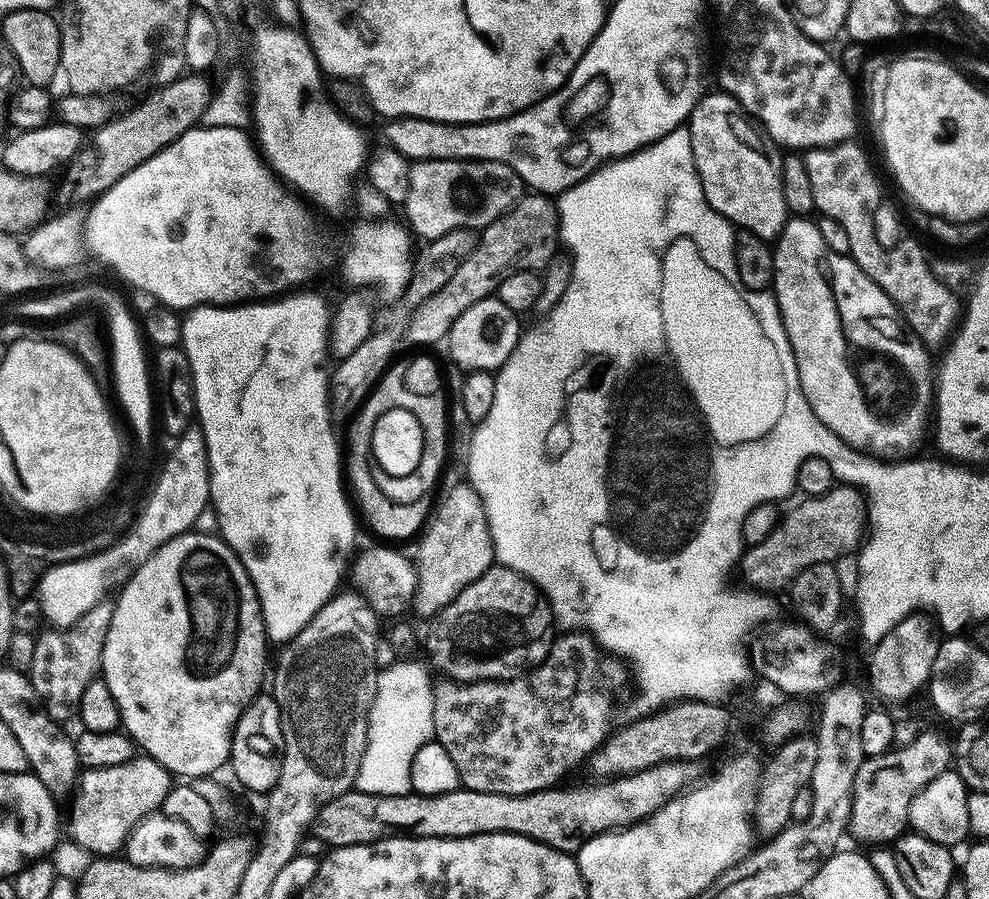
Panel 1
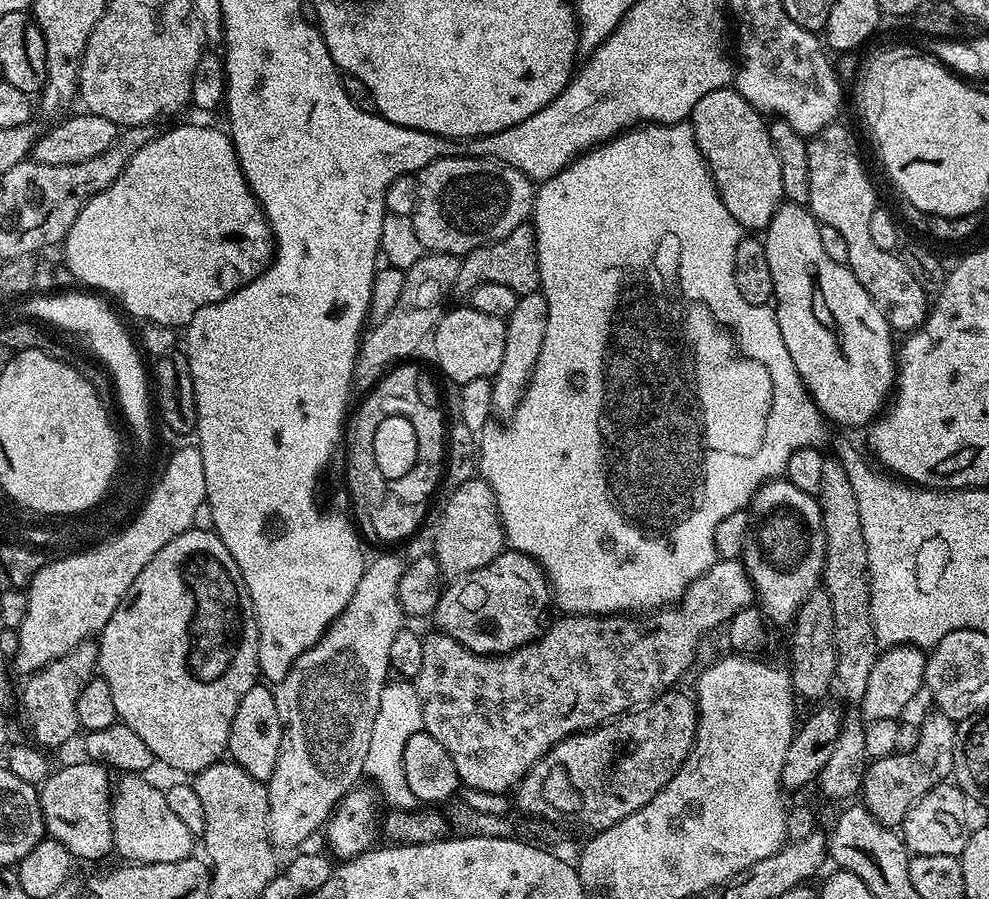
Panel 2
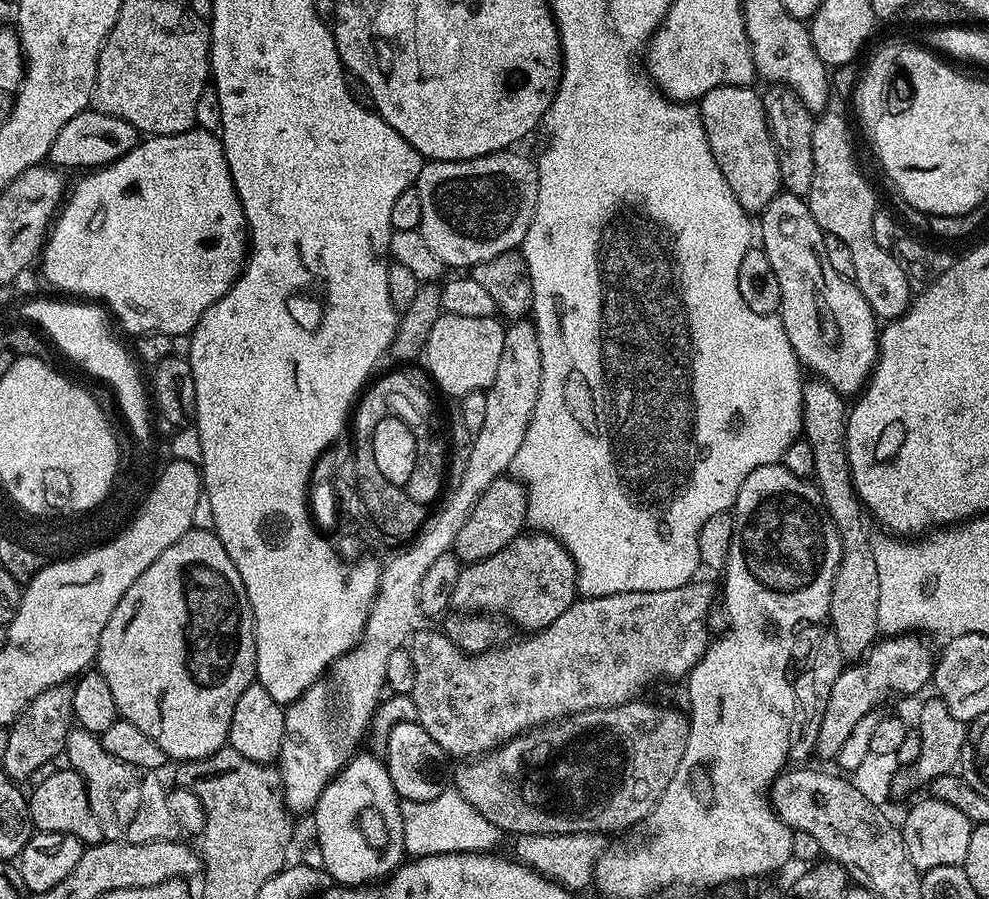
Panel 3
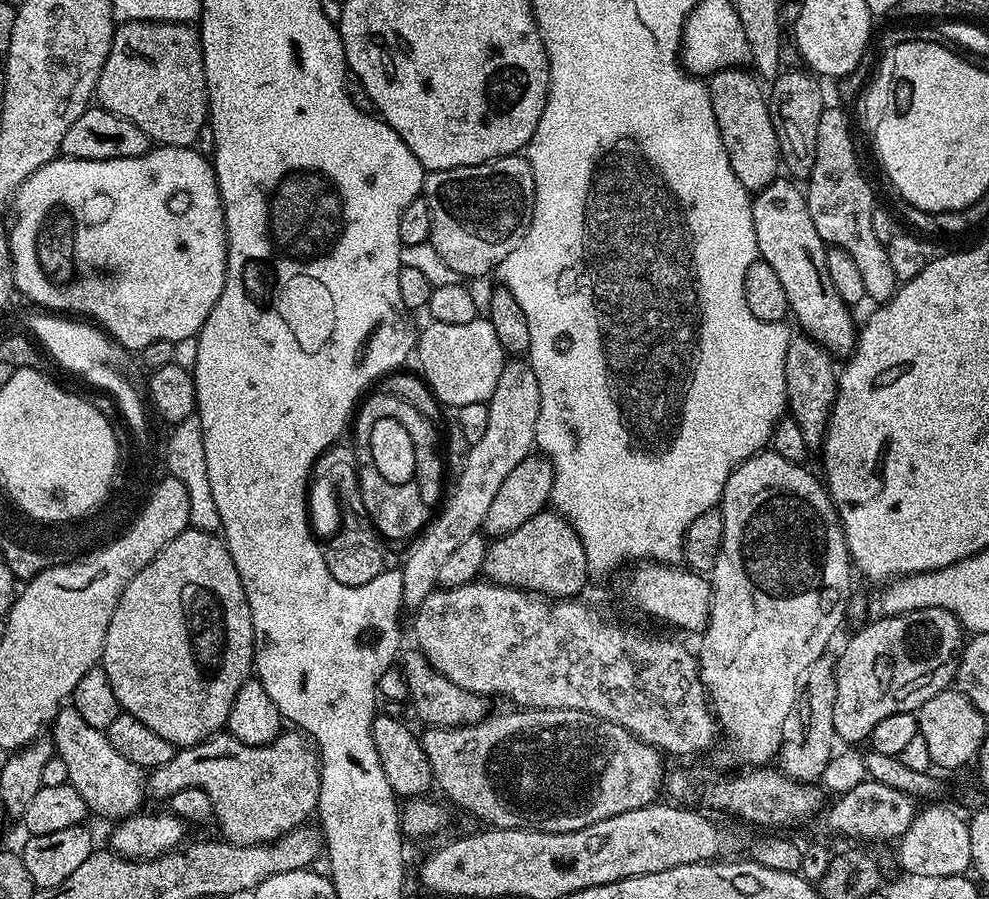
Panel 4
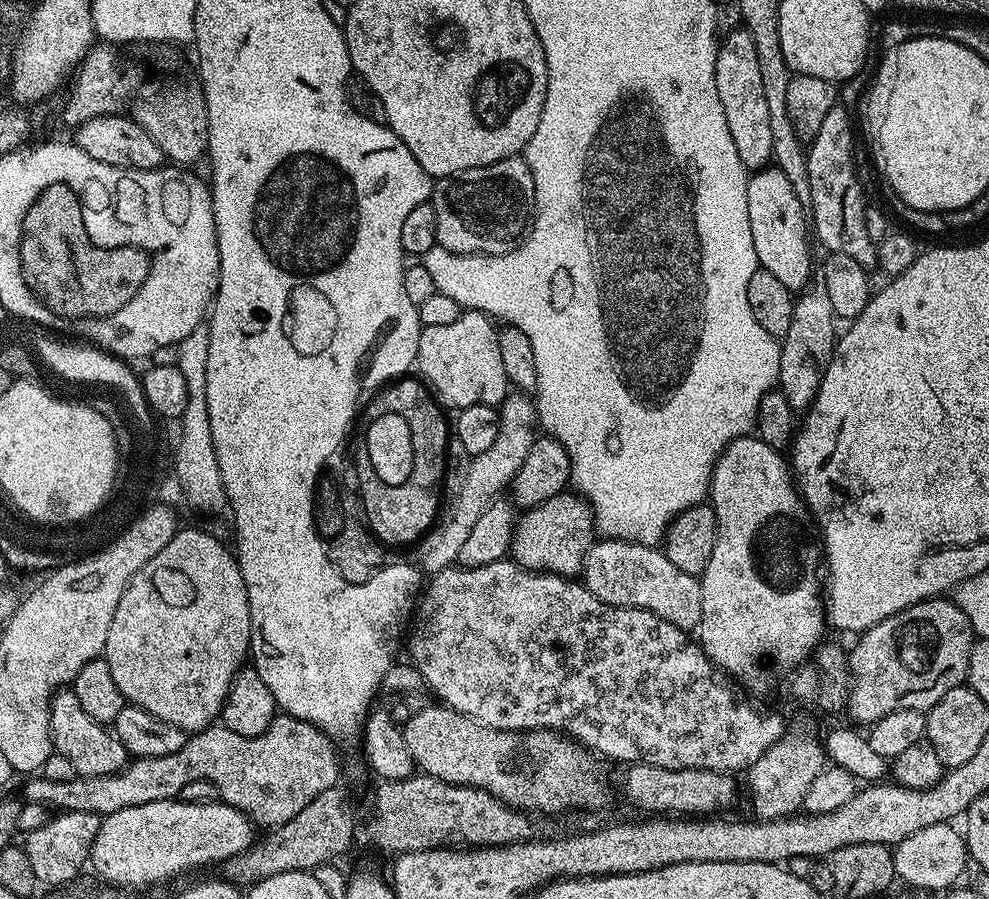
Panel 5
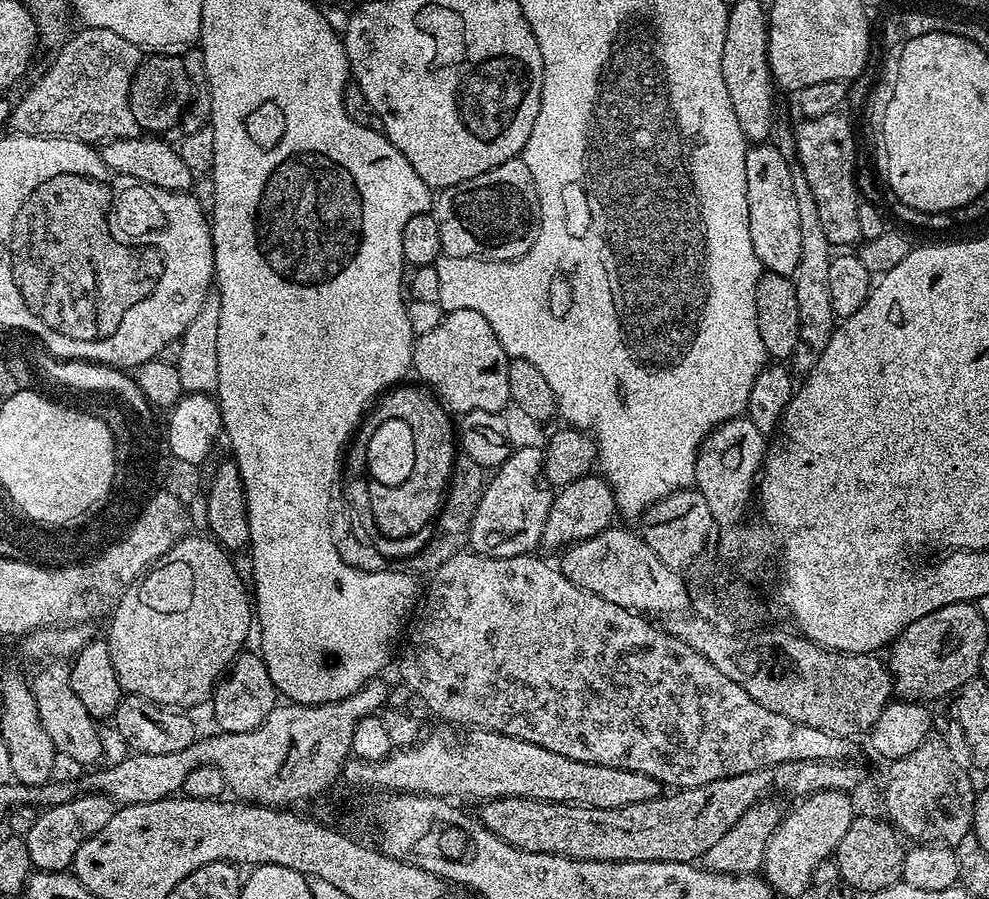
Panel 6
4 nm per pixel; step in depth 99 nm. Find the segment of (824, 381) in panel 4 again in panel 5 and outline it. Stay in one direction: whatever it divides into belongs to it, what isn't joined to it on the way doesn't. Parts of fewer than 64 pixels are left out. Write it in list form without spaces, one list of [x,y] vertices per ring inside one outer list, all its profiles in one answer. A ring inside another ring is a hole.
[[[822,282],[809,283],[795,297],[790,318],[790,330],[780,340],[780,379],[779,391],[786,394],[786,402],[790,402],[793,410],[811,408],[818,394],[818,386],[822,386],[822,378],[826,374],[826,366],[830,366],[832,351],[836,349],[838,339],[838,317],[834,315],[834,306],[830,306],[830,298],[826,294],[826,286]]]

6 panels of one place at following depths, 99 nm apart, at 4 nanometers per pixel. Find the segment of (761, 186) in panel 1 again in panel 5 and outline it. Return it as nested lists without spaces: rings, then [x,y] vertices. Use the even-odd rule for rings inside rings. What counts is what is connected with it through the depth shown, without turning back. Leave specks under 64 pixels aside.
[[[737,28],[737,32],[720,40],[716,49],[718,98],[722,98],[726,126],[730,126],[738,158],[742,158],[745,168],[759,170],[772,160],[774,142],[770,135],[770,110],[766,106],[766,90],[762,86],[762,69],[758,66],[758,49],[754,47],[754,38],[750,38],[747,28]]]

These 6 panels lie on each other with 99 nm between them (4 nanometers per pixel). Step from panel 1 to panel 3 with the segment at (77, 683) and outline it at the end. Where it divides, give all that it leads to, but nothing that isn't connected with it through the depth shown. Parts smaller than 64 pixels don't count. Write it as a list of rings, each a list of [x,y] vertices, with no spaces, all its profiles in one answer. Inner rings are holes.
[[[72,684],[50,686],[50,690],[42,690],[30,706],[7,729],[6,758],[2,761],[2,770],[14,781],[31,781],[34,770],[38,766],[53,763],[64,751],[64,743],[68,733],[72,731]]]

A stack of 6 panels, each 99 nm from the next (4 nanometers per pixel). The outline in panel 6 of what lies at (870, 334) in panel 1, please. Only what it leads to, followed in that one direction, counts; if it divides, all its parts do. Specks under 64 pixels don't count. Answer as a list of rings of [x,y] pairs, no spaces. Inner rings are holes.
[[[756,142],[746,154],[746,202],[750,210],[750,242],[754,242],[754,254],[758,254],[761,269],[791,277],[798,266],[798,254],[802,254],[802,234],[798,234],[798,201],[794,198],[792,164],[789,157],[780,153],[775,143]]]

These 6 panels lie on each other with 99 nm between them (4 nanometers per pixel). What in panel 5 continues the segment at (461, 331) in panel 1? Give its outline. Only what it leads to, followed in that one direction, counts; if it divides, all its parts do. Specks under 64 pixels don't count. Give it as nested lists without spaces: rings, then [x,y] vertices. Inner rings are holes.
[[[475,310],[461,311],[460,316],[446,326],[421,327],[416,364],[418,369],[420,368],[419,375],[438,397],[441,405],[459,410],[475,404],[499,406],[504,403],[504,397],[509,395],[510,385],[506,378],[506,370],[502,370],[502,354],[498,351],[497,331],[497,325],[485,313]]]

